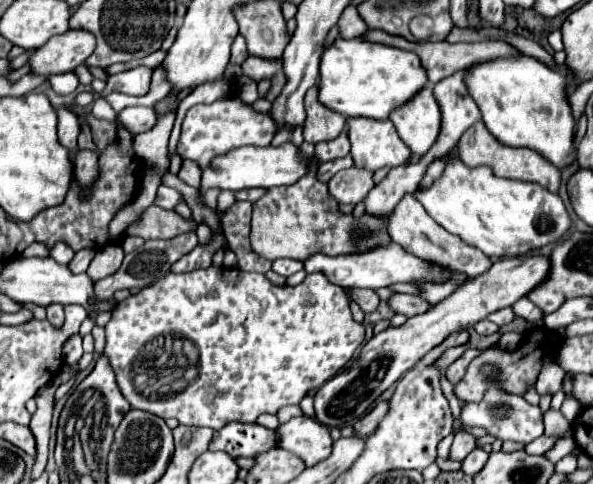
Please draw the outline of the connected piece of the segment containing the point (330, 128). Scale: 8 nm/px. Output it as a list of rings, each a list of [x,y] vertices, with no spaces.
[[[318,85],[306,91],[304,107],[306,107],[304,139],[308,143],[330,141],[346,127],[346,119],[342,115],[338,115],[336,111],[330,111],[326,105],[318,101]]]

